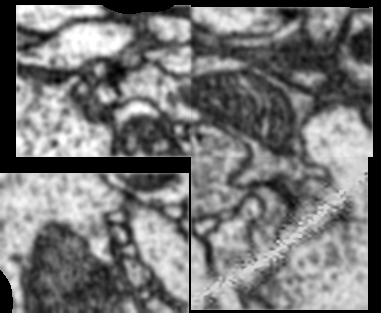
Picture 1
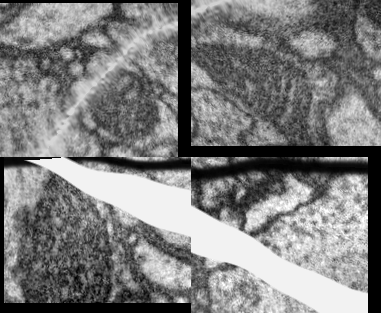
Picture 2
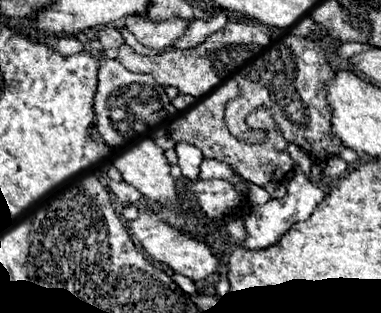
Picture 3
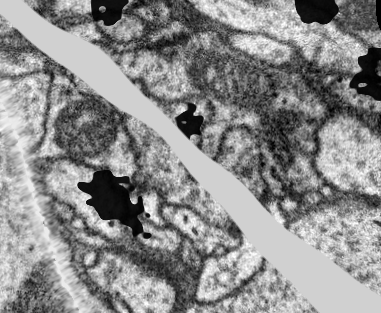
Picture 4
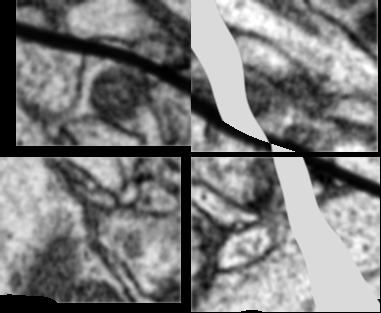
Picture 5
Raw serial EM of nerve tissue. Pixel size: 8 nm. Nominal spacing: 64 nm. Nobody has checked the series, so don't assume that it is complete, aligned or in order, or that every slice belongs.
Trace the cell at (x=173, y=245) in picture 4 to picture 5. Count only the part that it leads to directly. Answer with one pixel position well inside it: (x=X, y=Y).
(x=154, y=196)

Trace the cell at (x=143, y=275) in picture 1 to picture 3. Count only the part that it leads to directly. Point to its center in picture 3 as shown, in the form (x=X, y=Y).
(x=126, y=194)

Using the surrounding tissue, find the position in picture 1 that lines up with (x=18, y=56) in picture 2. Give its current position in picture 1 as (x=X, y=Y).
(x=52, y=77)

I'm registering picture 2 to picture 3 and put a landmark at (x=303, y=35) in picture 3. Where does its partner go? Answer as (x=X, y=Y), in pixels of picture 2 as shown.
(x=317, y=60)

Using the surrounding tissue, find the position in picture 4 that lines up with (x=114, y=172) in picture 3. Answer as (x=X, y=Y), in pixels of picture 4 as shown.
(x=81, y=223)

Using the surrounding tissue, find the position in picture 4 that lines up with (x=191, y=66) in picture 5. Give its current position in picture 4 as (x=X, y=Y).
(x=205, y=39)

